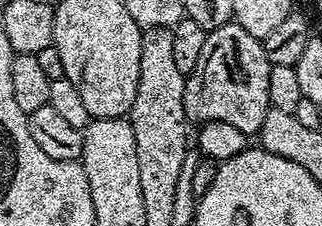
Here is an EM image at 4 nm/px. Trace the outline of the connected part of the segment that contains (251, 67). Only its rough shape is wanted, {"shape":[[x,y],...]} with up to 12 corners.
{"shape":[[209,32],[184,78],[189,122],[259,134],[270,108],[263,40]]}

